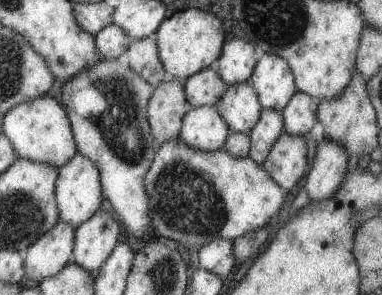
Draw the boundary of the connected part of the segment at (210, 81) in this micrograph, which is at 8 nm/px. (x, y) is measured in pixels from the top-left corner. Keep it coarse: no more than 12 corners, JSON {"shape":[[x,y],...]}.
{"shape":[[205,68],[187,78],[184,88],[193,107],[212,106],[227,84]]}

